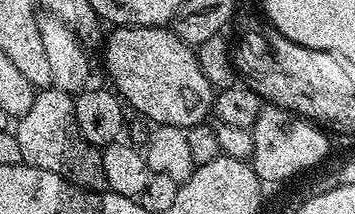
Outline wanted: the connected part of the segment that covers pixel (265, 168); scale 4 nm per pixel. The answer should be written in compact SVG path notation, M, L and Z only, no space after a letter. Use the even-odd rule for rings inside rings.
M266 108L256 120L252 131L254 135L252 165L263 183L282 182L285 178L290 178L293 174L302 174L325 160L326 153L330 150L330 142L313 121L305 122L304 118L288 110Z

